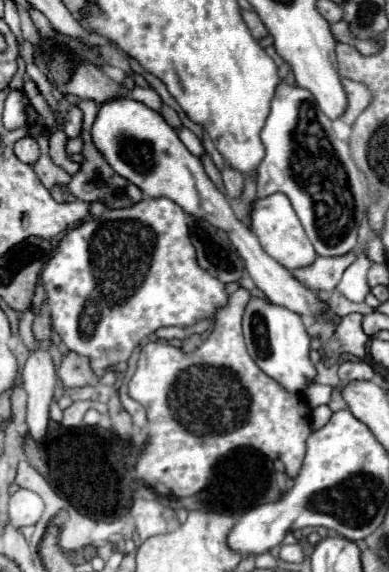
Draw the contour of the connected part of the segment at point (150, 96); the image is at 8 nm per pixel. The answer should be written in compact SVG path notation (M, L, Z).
M135 87L135 89L131 91L131 97L136 101L145 103L145 105L147 105L147 107L151 107L151 109L155 109L157 113L159 113L159 111L161 111L161 107L163 107L163 103L161 103L159 95L151 87Z

